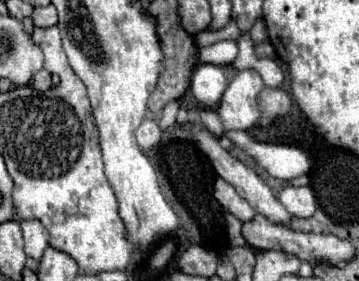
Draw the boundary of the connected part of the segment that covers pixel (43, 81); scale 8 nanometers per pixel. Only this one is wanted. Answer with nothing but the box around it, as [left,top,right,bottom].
[32,68,52,92]

